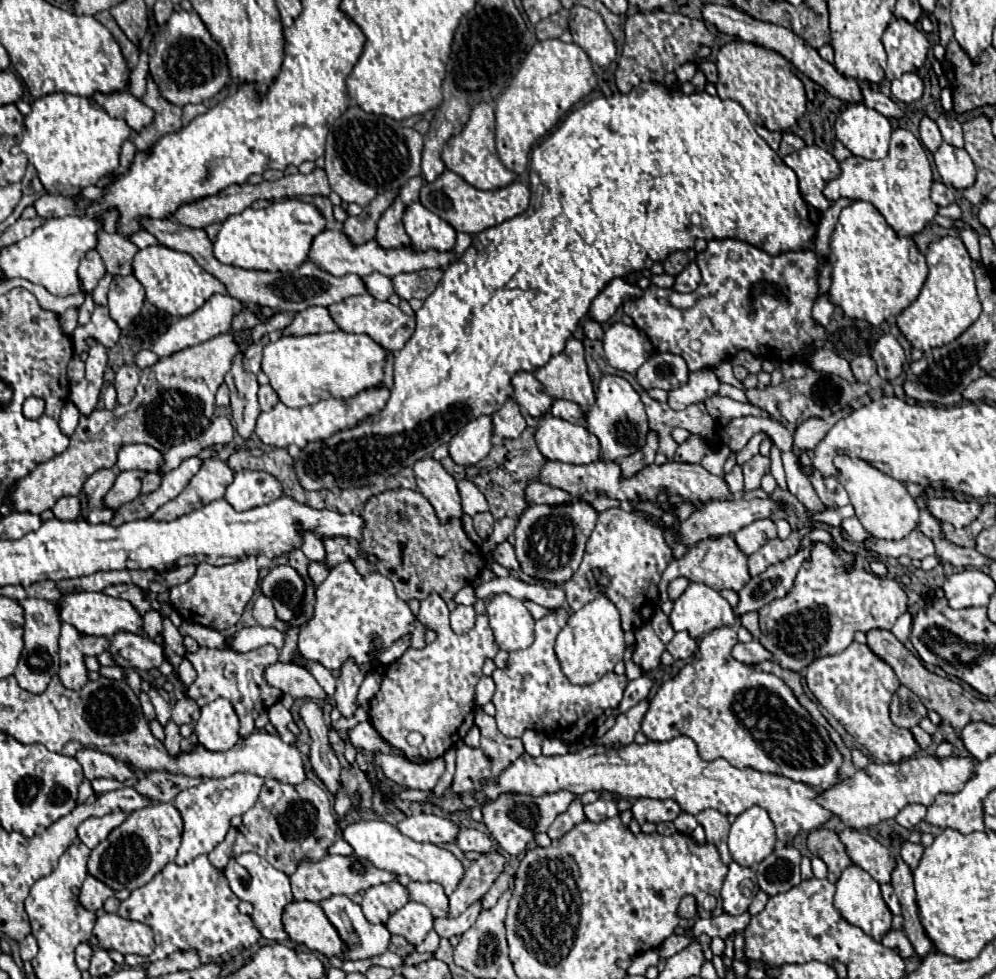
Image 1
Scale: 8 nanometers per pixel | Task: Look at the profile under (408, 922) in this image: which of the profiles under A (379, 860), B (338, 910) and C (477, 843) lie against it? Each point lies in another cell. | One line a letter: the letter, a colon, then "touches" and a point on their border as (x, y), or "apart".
A: apart
B: touches (388, 929)
C: apart

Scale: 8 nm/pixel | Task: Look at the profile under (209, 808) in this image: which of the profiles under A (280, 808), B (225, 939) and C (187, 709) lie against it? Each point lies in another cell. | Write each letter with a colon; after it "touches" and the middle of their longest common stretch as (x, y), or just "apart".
A: touches (256, 799)
B: touches (190, 861)
C: apart

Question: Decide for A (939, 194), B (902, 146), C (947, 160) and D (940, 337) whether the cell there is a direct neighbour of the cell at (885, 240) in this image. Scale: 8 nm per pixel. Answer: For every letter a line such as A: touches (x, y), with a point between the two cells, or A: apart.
A: apart
B: touches (884, 217)
C: apart
D: touches (920, 289)

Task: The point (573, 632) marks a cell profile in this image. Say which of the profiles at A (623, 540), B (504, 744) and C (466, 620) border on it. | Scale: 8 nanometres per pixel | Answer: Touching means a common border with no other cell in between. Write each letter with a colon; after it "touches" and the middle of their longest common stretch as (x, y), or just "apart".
A: touches (610, 602)
B: apart
C: apart

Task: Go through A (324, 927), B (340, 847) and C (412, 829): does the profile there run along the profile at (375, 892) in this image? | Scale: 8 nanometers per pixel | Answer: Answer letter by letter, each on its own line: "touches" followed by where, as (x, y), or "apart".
A: apart
B: apart
C: apart

